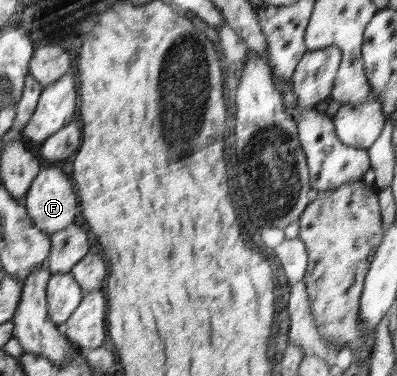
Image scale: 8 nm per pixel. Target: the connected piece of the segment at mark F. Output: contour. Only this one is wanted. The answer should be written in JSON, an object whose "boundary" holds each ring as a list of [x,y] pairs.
{"boundary":[[[46,167],[38,172],[24,197],[24,204],[34,222],[34,228],[48,235],[68,228],[74,221],[78,209],[74,187],[72,183],[68,183],[68,175],[64,175],[64,171],[58,167]]]}

